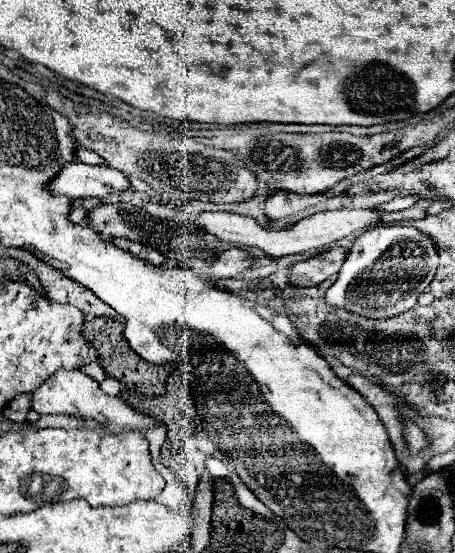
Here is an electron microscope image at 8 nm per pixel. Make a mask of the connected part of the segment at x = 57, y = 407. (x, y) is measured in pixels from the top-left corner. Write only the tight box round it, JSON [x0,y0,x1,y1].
[31,370,159,434]

